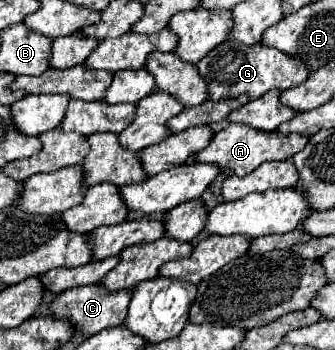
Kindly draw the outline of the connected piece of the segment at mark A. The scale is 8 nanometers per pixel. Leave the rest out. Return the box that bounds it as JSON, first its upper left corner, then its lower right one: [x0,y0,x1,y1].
[195,123,309,175]

